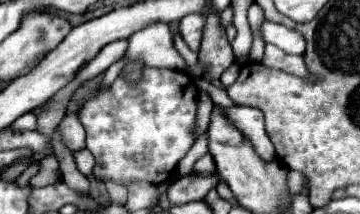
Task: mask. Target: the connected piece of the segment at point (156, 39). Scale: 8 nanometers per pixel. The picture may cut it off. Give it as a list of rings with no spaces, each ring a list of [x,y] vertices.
[[[153,22],[153,24],[137,30],[129,38],[125,56],[105,71],[100,87],[109,87],[129,60],[141,60],[145,66],[155,66],[155,68],[185,70],[185,60],[175,50],[173,36],[169,32],[169,26],[165,26],[165,22]]]

